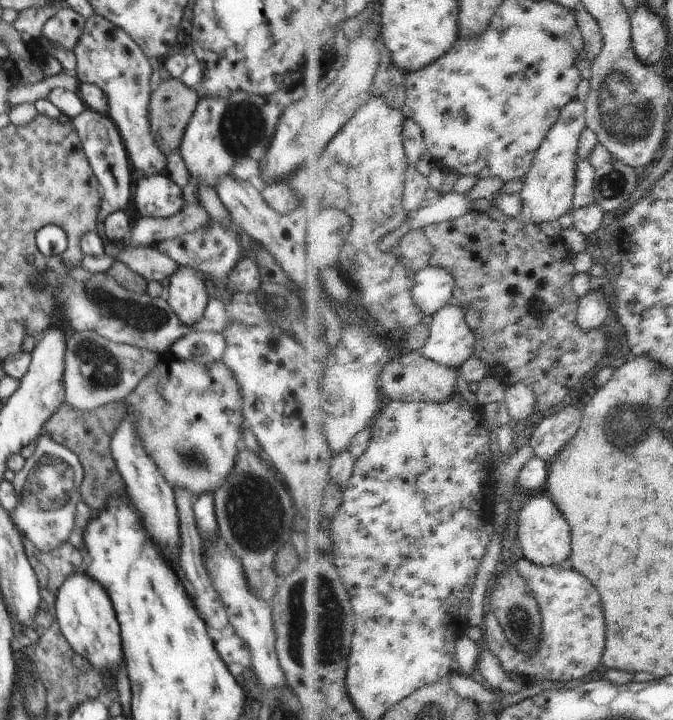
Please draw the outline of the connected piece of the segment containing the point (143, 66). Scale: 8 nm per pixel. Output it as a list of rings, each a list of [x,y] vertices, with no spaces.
[[[94,14],[84,20],[82,33],[73,51],[77,58],[75,74],[80,84],[92,83],[105,92],[109,104],[107,116],[117,126],[135,172],[144,176],[166,172],[166,157],[158,148],[149,123],[152,64],[142,49],[125,30]]]

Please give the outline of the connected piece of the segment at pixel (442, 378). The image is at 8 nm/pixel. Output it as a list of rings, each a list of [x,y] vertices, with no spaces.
[[[412,351],[407,355],[394,359],[382,371],[381,382],[384,393],[392,401],[436,401],[444,402],[456,394],[460,369],[436,362],[428,358],[422,351]]]

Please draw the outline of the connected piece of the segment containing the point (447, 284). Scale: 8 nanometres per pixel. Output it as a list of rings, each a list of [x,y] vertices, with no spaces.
[[[428,265],[418,271],[415,301],[422,307],[429,320],[456,296],[457,278],[446,267]]]

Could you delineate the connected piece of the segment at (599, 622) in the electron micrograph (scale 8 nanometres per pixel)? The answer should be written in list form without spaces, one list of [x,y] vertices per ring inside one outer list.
[[[524,556],[515,563],[529,580],[543,610],[543,633],[539,649],[526,654],[504,635],[499,618],[492,610],[484,617],[482,644],[490,647],[501,659],[509,673],[525,676],[528,684],[538,680],[552,680],[566,684],[576,678],[586,678],[603,665],[606,654],[606,614],[600,590],[573,567],[542,566]]]

